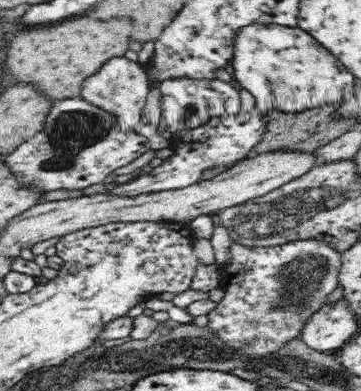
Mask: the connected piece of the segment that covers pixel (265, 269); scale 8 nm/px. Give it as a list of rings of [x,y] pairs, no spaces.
[[[230,239],[228,247],[230,263],[225,265],[218,265],[220,267],[219,276],[222,279],[222,283],[218,285],[218,288],[225,291],[224,297],[219,301],[216,307],[209,313],[207,318],[209,322],[205,329],[208,329],[215,334],[223,345],[229,350],[236,350],[238,354],[243,354],[245,357],[265,357],[266,353],[273,353],[280,350],[287,342],[293,341],[293,339],[300,339],[303,335],[303,329],[307,322],[310,322],[310,317],[313,317],[314,313],[323,309],[326,305],[328,297],[338,287],[338,273],[342,269],[342,253],[345,251],[339,251],[333,245],[327,244],[321,239],[309,239],[309,240],[297,240],[289,241],[288,244],[281,245],[269,245],[269,247],[261,247],[259,245],[243,245],[238,241]]]

